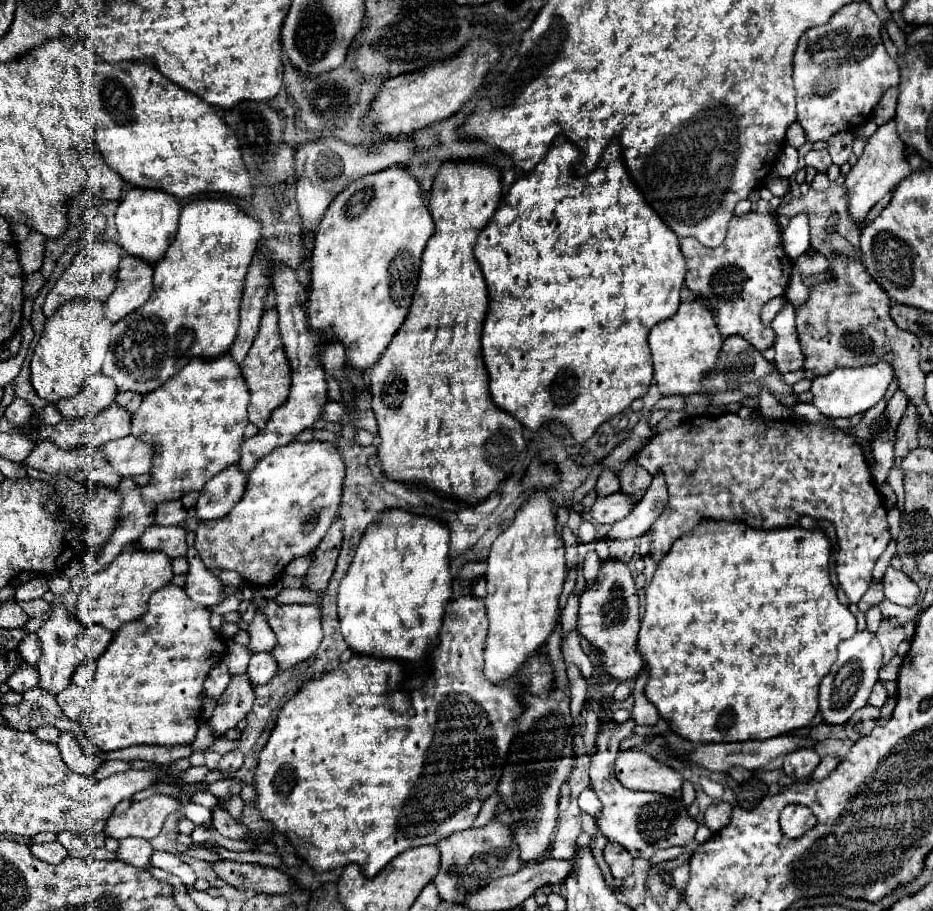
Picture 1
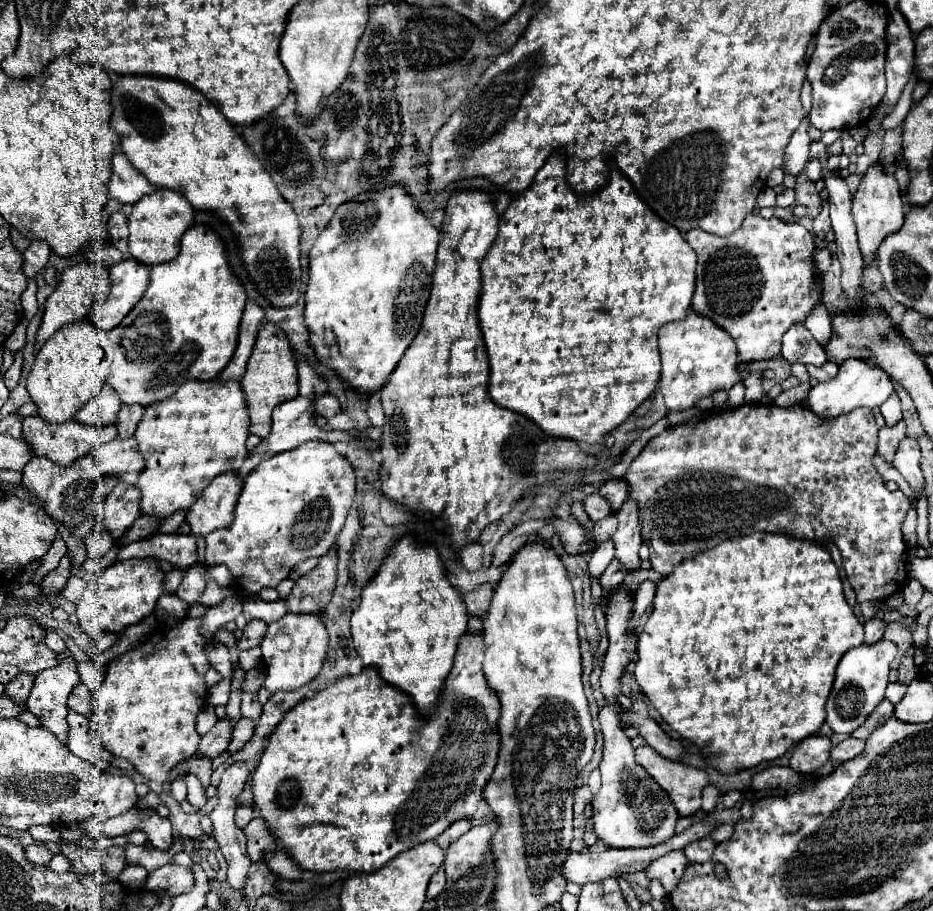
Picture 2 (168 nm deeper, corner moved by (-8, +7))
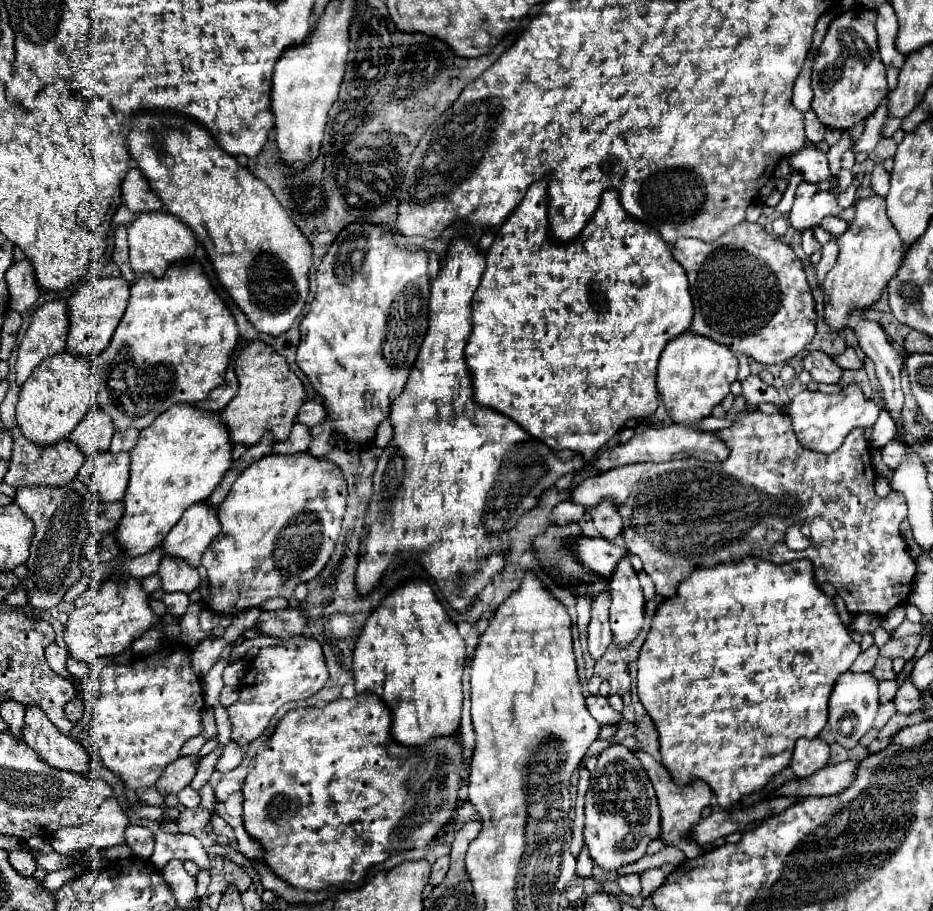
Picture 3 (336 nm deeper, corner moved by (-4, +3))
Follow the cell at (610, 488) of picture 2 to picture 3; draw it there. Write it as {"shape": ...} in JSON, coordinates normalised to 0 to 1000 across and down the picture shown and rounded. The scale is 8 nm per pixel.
{"shape":[[[658,548],[643,550],[639,557],[635,557],[632,568],[647,592],[656,592],[667,583],[667,568]]]}

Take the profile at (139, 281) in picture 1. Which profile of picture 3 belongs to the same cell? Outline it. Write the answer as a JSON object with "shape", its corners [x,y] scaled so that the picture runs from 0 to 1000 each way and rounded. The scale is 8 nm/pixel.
{"shape":[[[109,304],[101,311],[86,313],[73,328],[75,366],[73,366],[71,385],[77,385],[81,390],[94,390],[94,392],[109,387],[118,377],[118,370],[137,337],[137,328],[139,328],[139,311],[133,304]]]}

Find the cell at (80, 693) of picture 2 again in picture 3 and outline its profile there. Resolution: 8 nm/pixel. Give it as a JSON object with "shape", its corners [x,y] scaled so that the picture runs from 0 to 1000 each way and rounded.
{"shape":[[[86,763],[77,765],[77,767],[71,772],[69,780],[71,780],[71,787],[73,787],[77,794],[81,794],[81,791],[88,787],[88,765],[86,765]]]}

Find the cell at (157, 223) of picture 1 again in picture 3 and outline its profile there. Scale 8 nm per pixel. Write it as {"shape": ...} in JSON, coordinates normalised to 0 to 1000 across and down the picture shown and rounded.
{"shape":[[[180,232],[150,234],[137,247],[137,267],[144,300],[163,300],[165,304],[174,304],[174,300],[178,300],[182,289],[189,289],[191,284],[204,284],[210,273],[210,260],[206,251]]]}

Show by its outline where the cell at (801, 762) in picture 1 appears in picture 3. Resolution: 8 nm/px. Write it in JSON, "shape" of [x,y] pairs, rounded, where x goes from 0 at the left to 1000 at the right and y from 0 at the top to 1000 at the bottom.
{"shape":[[[855,811],[853,822],[849,827],[847,842],[853,849],[853,853],[868,853],[877,844],[881,844],[887,838],[890,822],[887,816],[881,811]]]}

